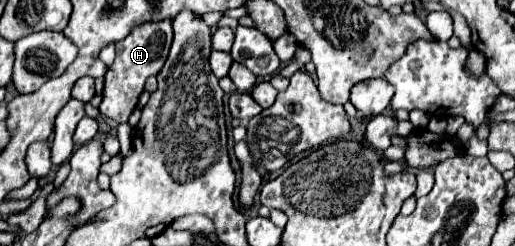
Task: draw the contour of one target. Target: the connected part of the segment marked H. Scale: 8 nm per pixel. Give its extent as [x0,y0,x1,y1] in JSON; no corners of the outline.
[100,21,172,121]

